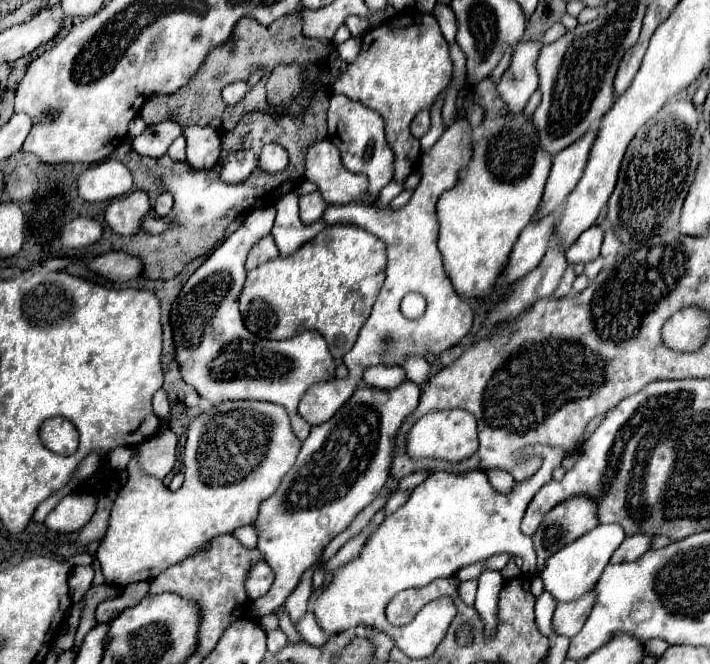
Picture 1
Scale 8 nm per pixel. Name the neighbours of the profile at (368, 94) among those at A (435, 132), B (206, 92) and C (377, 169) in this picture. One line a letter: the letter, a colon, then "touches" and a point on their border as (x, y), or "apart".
A: touches (420, 145)
B: touches (337, 76)
C: touches (383, 125)

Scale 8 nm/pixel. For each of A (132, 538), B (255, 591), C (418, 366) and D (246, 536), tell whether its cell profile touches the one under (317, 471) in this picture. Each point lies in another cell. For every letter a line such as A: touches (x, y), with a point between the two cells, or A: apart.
A: touches (278, 485)
B: touches (272, 581)
C: touches (414, 381)
D: touches (256, 535)

